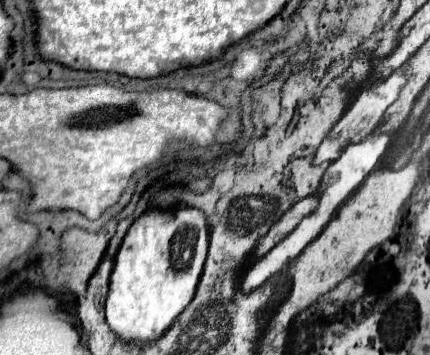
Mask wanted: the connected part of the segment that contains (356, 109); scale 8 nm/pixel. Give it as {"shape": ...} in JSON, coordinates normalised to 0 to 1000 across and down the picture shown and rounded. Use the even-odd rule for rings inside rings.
{"shape":[[[940,194],[912,206],[902,223],[884,228],[884,234],[870,234],[865,245],[847,251],[833,262],[833,273],[823,273],[823,285],[809,296],[805,318],[791,330],[791,341],[772,358],[772,369],[753,386],[753,397],[744,403],[744,414],[735,420],[735,437],[726,448],[730,465],[744,465],[753,454],[781,454],[781,442],[791,442],[791,431],[805,420],[805,408],[814,403],[828,403],[828,397],[842,397],[851,380],[860,380],[888,341],[888,324],[893,313],[926,279],[926,262],[930,251],[940,245]]]}

